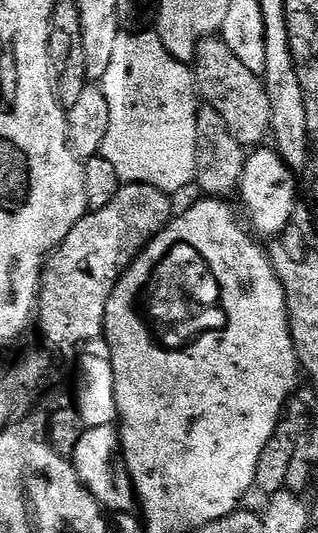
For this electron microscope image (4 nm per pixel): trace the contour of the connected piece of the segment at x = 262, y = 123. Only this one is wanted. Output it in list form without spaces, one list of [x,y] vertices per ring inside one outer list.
[[[223,37],[204,38],[198,46],[194,59],[194,77],[199,97],[209,106],[213,106],[226,120],[226,128],[237,138],[241,146],[256,148],[260,142],[272,133],[272,116],[270,114],[270,96],[266,96],[266,88],[261,75],[250,72],[234,52],[225,44]]]

